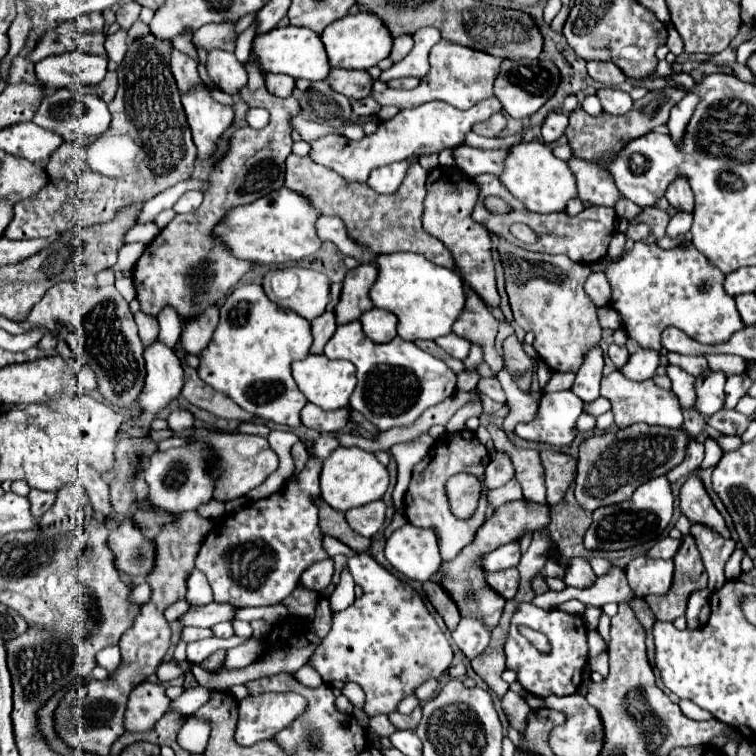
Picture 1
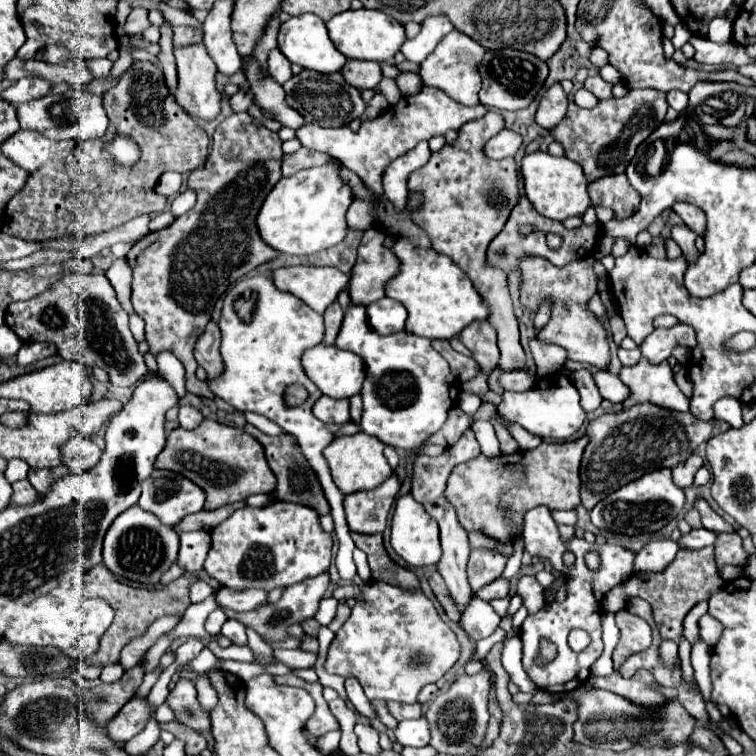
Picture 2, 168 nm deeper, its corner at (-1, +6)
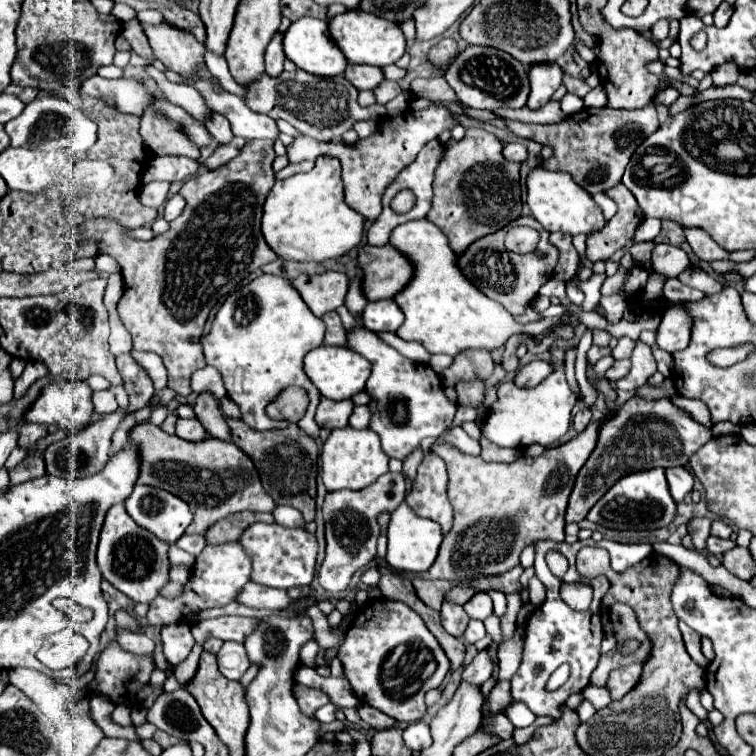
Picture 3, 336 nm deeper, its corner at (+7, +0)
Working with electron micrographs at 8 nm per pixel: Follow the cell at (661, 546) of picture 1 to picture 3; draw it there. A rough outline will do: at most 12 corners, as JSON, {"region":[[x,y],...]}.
{"region":[[707,537],[707,549],[721,557],[725,551],[737,547],[735,541]]}

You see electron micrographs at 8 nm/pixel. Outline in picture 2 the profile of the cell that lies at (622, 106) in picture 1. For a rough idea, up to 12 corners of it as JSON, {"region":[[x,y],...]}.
{"region":[[601,75],[585,79],[597,99],[611,99],[613,85],[603,81]]}

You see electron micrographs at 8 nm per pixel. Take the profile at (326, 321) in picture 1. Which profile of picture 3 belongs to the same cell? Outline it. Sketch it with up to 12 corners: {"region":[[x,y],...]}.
{"region":[[337,311],[323,315],[327,325],[325,345],[345,345],[343,329]]}

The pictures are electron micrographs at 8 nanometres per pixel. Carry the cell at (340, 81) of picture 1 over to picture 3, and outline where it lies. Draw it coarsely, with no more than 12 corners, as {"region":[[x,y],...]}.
{"region":[[349,63],[345,79],[375,89],[385,77],[379,67]]}

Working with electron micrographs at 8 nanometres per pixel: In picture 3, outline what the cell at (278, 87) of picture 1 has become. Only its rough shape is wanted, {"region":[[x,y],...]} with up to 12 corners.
{"region":[[275,33],[265,51],[265,71],[283,71],[283,33]]}

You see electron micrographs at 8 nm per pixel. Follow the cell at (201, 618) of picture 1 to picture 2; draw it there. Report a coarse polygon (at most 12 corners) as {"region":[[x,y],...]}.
{"region":[[217,589],[221,609],[251,611],[267,601],[259,589]]}

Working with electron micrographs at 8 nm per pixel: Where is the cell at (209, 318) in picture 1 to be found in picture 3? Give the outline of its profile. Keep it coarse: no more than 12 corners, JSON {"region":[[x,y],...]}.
{"region":[[201,393],[195,413],[207,433],[231,441],[229,425],[211,393]]}

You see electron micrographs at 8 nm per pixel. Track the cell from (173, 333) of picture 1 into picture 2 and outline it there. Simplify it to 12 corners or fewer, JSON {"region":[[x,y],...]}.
{"region":[[159,351],[159,373],[187,393],[183,363],[171,351]]}

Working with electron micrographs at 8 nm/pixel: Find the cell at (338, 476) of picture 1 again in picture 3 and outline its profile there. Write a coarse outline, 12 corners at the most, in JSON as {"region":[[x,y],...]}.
{"region":[[371,429],[331,431],[327,491],[363,489],[389,471]]}

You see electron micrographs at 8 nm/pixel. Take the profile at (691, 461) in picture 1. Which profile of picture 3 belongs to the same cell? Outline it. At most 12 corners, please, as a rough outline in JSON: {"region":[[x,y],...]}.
{"region":[[685,467],[665,469],[675,503],[693,489],[693,475]]}

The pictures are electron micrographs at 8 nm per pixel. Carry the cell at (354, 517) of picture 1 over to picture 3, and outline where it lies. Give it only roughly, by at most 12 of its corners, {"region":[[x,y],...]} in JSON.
{"region":[[403,473],[329,491],[319,585],[339,593],[373,563],[381,527],[407,495]]}

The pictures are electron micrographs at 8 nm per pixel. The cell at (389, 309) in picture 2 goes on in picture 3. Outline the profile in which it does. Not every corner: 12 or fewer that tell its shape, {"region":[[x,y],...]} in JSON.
{"region":[[393,299],[369,301],[363,311],[371,331],[397,331],[405,315]]}

